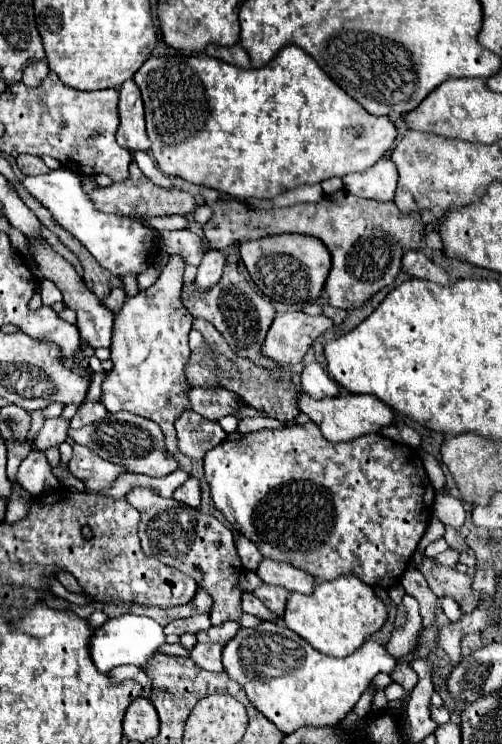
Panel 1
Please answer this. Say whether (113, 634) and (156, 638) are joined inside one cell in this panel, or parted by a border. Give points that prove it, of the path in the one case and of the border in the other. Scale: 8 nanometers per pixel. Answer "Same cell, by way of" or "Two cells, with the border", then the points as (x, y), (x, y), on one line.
Same cell, by way of (133, 640)

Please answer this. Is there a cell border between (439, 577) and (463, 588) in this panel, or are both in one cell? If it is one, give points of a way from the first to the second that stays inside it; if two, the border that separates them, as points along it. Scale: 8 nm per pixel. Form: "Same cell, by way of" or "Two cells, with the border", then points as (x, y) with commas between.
Same cell, by way of (454, 579)

